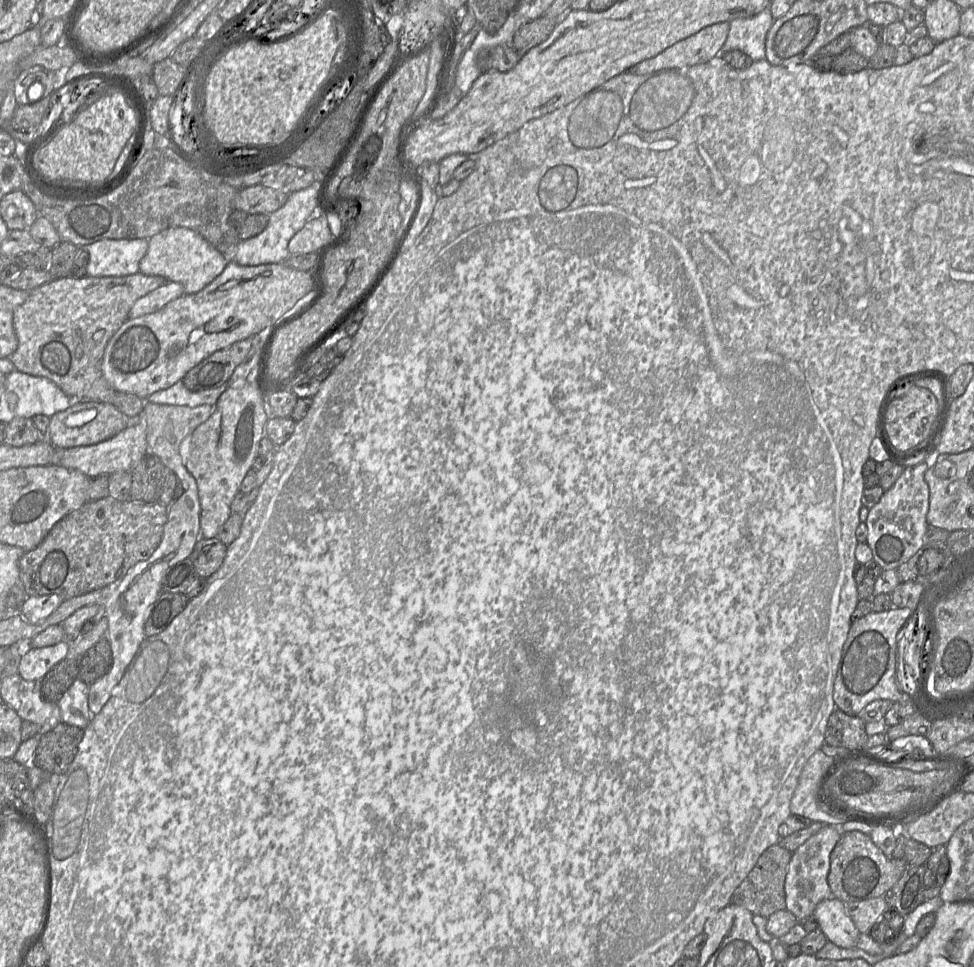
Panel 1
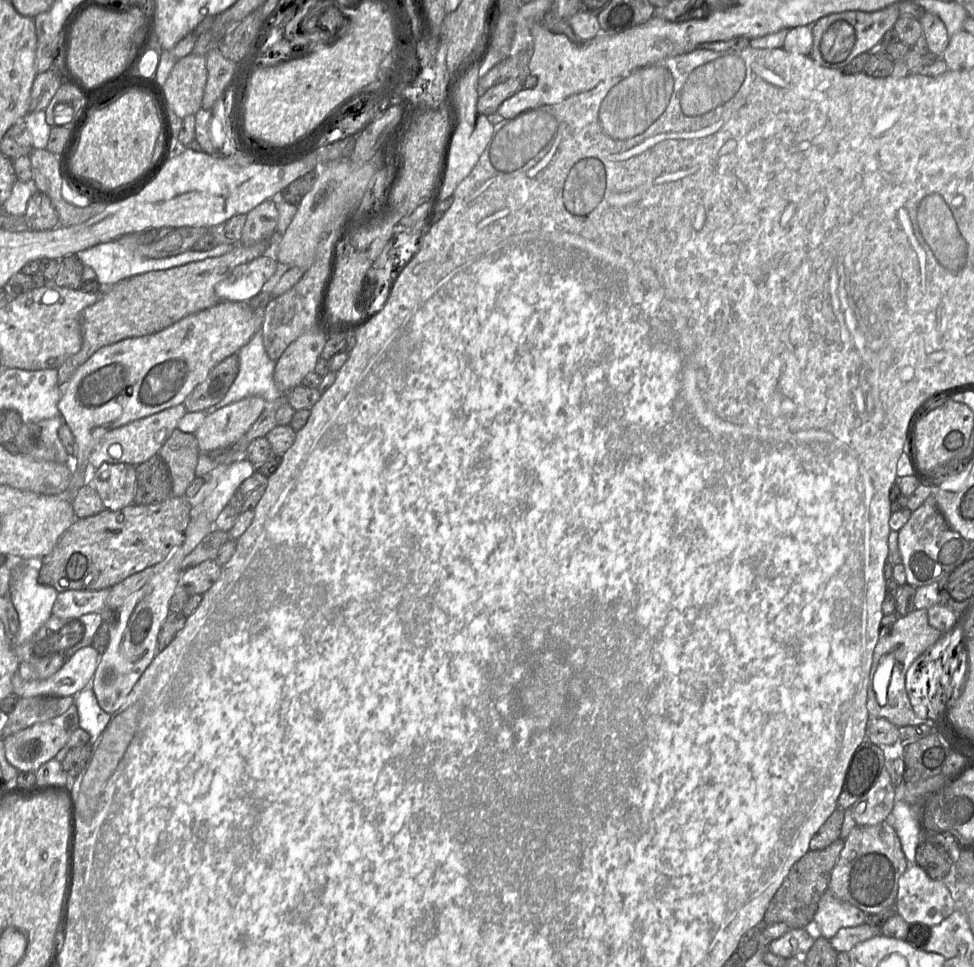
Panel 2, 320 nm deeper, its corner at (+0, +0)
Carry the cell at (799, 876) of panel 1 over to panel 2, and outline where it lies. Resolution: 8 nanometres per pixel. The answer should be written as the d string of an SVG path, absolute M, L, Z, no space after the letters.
M827 890L819 901L813 921L820 935L830 940L841 928L865 924L866 916L865 912L837 899Z

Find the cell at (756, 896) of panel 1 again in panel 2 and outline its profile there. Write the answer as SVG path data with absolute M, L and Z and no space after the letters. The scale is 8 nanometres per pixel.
M840 838L826 848L814 851L810 850L802 858L800 858L792 866L774 897L770 901L762 922L766 924L784 923L791 928L809 926L813 922L822 895L828 890L831 872L837 862L843 846L844 839Z

